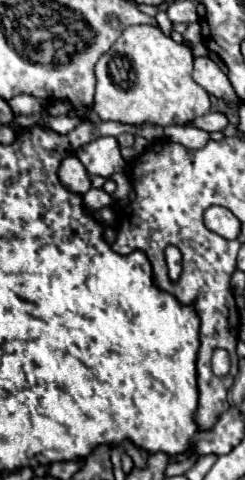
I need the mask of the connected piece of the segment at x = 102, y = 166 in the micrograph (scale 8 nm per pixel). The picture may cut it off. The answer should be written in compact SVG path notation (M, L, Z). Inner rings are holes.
M100 136L76 150L78 160L84 164L90 176L108 178L116 172L122 172L126 162L120 156L120 146L112 136Z

